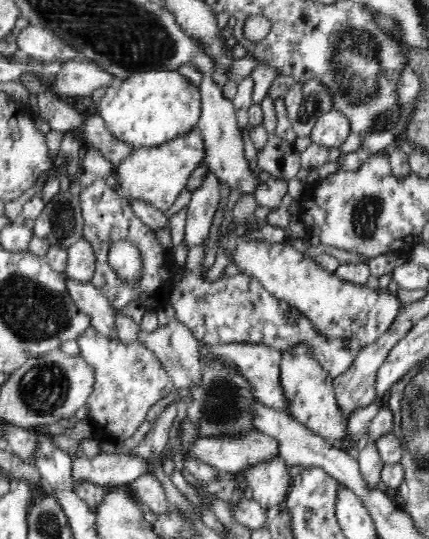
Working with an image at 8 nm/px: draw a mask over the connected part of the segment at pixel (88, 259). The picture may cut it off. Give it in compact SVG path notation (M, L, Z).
M82 237L74 245L67 247L65 275L71 281L90 282L95 272L95 253L90 242Z

